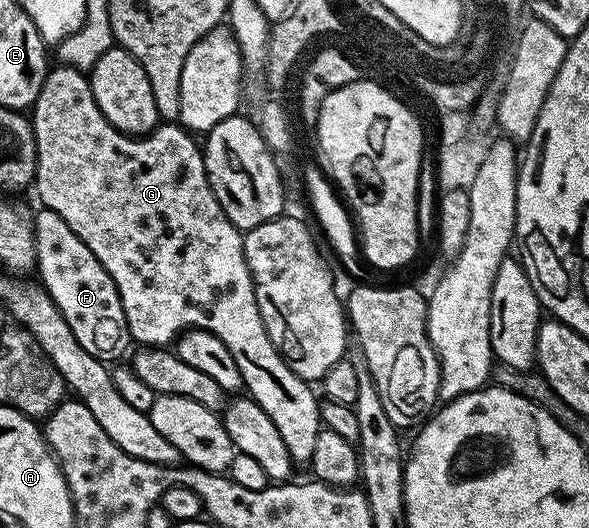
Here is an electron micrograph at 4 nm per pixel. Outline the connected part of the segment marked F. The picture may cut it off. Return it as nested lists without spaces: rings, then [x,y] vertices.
[[[46,208],[40,211],[34,215],[35,261],[43,289],[61,312],[65,324],[69,324],[73,336],[77,336],[77,344],[81,344],[89,356],[108,364],[118,363],[118,358],[128,353],[127,346],[132,345],[132,340],[121,296],[109,272],[105,272],[101,260],[89,252],[87,245],[57,212]]]

